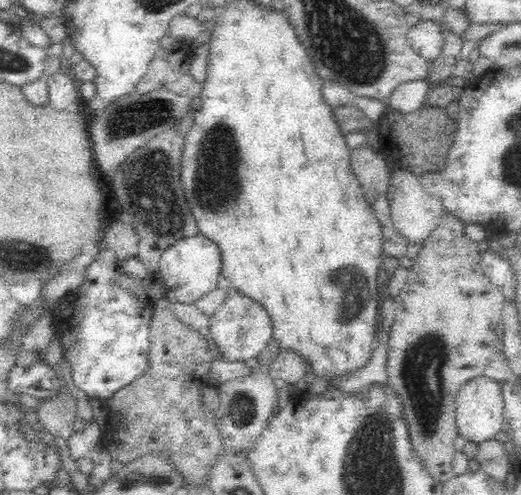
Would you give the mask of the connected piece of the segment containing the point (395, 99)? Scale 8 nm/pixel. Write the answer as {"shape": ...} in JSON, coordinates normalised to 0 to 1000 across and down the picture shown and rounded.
{"shape":[[[798,158],[764,172],[741,204],[747,222],[760,220],[768,226],[791,226],[810,216],[821,200],[821,190],[831,178],[821,158]]]}

